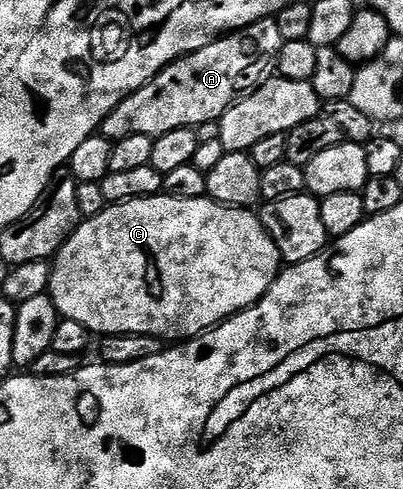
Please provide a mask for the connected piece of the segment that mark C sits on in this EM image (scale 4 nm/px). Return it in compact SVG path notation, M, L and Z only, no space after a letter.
M159 195L157 197L141 197L135 201L125 201L119 205L107 207L100 215L83 220L78 230L58 250L52 261L52 279L50 280L49 297L54 300L55 307L65 320L84 323L84 327L94 335L111 333L135 333L156 337L166 343L181 343L198 337L207 329L235 317L240 311L251 309L260 298L272 287L278 278L284 262L276 243L272 243L272 235L262 225L261 216L248 209L233 209L230 205L222 205L204 196L200 199L176 199Z

